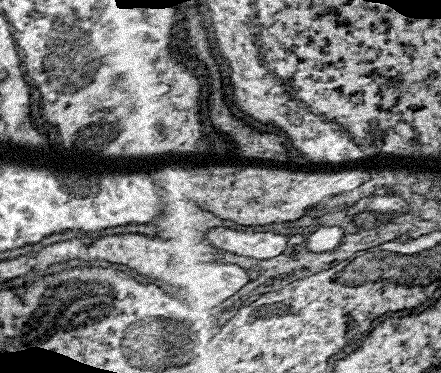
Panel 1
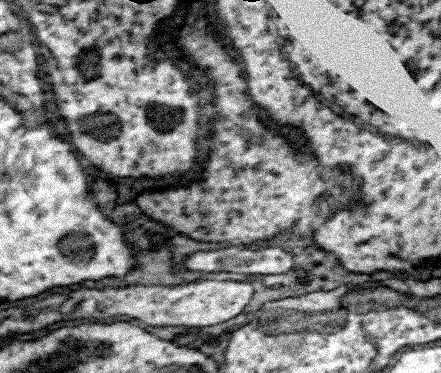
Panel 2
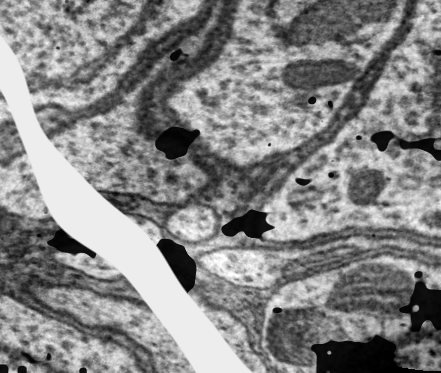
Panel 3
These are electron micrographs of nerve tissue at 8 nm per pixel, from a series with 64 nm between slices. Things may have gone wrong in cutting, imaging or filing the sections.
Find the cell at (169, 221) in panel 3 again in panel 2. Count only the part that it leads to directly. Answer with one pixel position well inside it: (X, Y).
(270, 261)

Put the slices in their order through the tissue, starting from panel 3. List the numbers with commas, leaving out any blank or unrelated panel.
3, 1, 2

